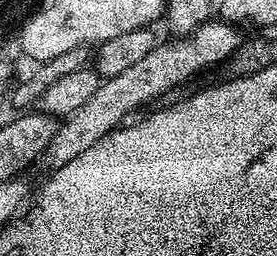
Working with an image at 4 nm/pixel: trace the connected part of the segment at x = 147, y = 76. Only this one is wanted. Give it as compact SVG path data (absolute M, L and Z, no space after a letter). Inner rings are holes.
M210 18L205 23L195 29L195 31L182 35L180 38L169 38L166 44L158 43L145 58L140 59L135 66L128 67L123 74L106 79L101 82L95 94L83 106L79 106L77 110L64 117L57 125L57 133L55 138L51 138L51 142L47 142L47 148L43 150L39 159L40 167L49 168L48 170L56 170L67 166L67 162L71 162L71 158L79 158L79 154L83 154L83 150L95 146L95 142L99 142L99 138L103 138L107 134L111 134L116 128L122 127L130 119L129 116L136 108L141 108L144 104L151 100L156 101L165 92L178 89L187 80L191 79L196 72L201 72L204 68L209 68L212 64L221 65L228 61L229 57L237 51L237 48L243 43L242 29L238 25L230 24L224 18Z

